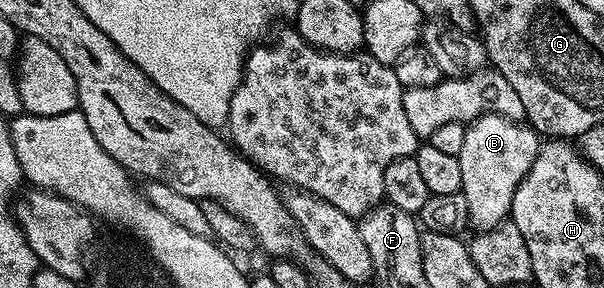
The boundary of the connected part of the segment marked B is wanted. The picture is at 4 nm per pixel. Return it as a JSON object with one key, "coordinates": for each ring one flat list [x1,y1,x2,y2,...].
{"coordinates":[[479,115,473,123,466,126,466,142,462,144,462,153,459,155,462,165,462,185,460,190,466,197,466,209,468,210,468,222,477,232,489,231,499,223,509,218,514,193,526,177,530,165,538,157,542,146,541,136,527,122,507,119,504,115]]}

